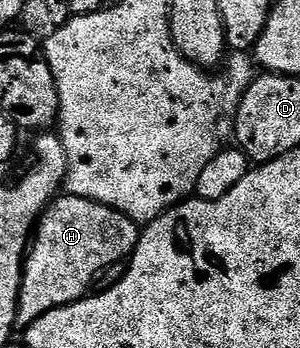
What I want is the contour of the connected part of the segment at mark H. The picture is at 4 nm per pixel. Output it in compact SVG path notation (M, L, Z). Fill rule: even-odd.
M67 193L53 199L44 208L44 213L34 228L34 238L31 240L24 261L24 280L20 286L20 308L16 314L17 328L26 329L38 317L85 298L108 266L116 262L125 262L131 256L136 250L136 244L140 241L140 233L141 228L134 220L123 215L121 211L114 210L113 207Z

